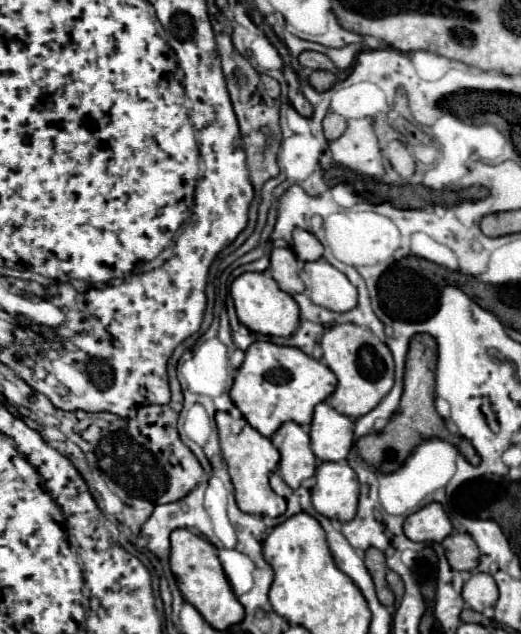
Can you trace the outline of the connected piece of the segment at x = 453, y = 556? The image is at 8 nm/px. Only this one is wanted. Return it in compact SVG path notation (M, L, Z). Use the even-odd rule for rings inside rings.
M453 533L443 543L449 565L455 571L475 571L479 565L479 549L467 533Z

